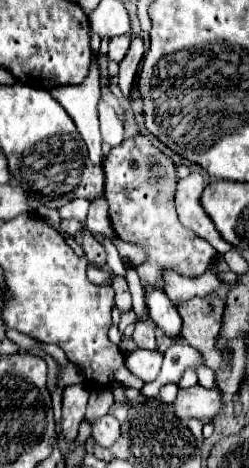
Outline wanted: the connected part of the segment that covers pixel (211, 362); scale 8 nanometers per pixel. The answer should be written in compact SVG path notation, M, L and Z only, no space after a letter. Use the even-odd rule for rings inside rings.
M217 294L205 298L191 298L177 304L177 312L183 320L181 338L193 346L205 360L205 366L211 370L219 368L219 352L215 348L221 320L223 320L225 302Z

